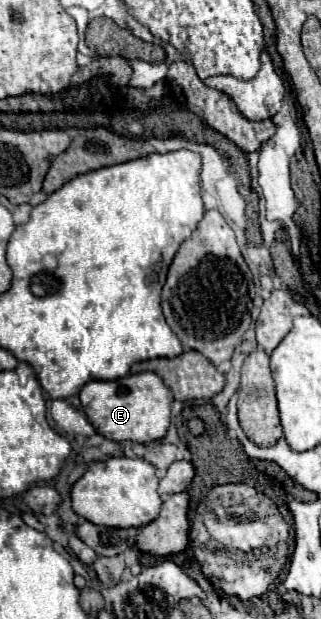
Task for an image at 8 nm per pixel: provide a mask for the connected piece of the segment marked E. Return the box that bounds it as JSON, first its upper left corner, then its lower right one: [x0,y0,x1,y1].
[79,372,173,444]

